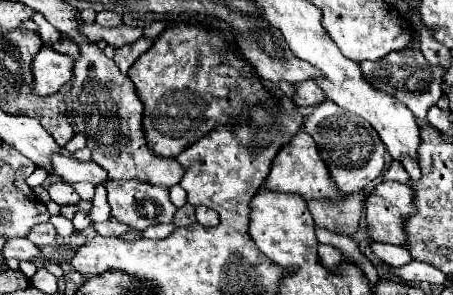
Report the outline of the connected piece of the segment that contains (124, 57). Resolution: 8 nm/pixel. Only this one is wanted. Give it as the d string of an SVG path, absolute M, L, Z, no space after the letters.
M139 38L139 40L135 40L135 42L127 44L127 46L121 46L121 48L117 48L117 52L113 56L113 62L119 66L119 70L123 74L127 74L127 70L133 64L133 60L137 60L137 56L143 54L151 44L153 42L149 38Z

